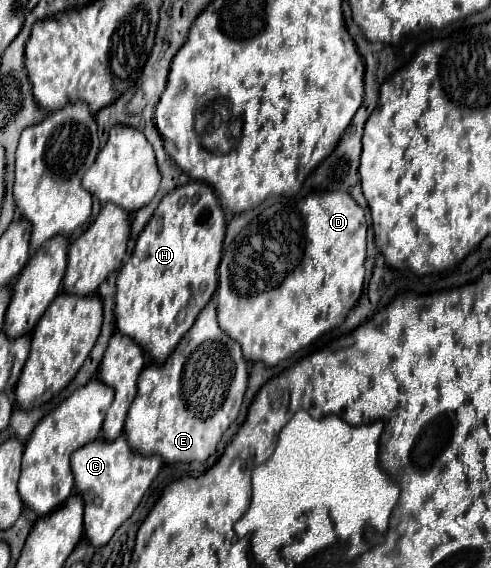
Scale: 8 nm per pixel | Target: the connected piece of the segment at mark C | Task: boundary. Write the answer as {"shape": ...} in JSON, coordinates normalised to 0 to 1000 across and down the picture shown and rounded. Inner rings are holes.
{"shape":[[[251,764],[230,778],[210,771],[189,775],[149,799],[145,824],[153,835],[153,859],[173,877],[173,944],[189,961],[214,961],[234,933],[271,905],[324,835],[328,817],[332,810],[320,803],[291,803],[267,792]]]}

